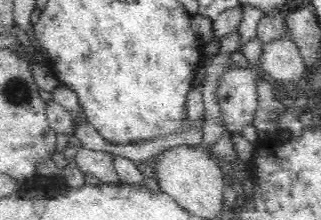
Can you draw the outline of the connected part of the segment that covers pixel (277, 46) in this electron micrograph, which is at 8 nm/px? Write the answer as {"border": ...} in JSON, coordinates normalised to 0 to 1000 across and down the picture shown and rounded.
{"border":[[[882,159],[813,205],[810,309],[838,332],[847,373],[891,391],[928,368],[947,323],[950,277],[925,205]]]}

